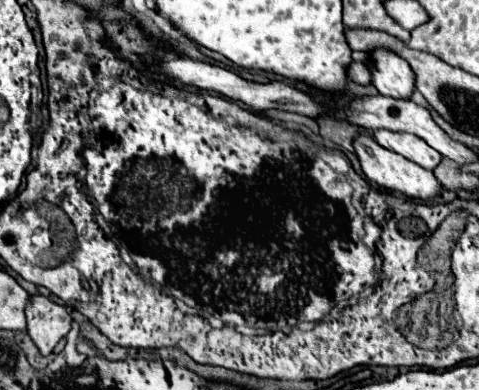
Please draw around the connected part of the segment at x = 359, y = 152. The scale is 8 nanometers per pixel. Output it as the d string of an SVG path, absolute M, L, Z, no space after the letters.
M364 133L354 135L352 145L354 145L356 157L358 157L358 161L360 161L362 173L364 173L370 181L374 181L374 183L378 183L378 185L382 185L382 187L386 187L386 189L400 191L400 193L404 193L404 195L408 195L408 197L416 197L416 199L428 199L428 197L438 195L438 193L442 191L442 185L438 183L438 179L434 177L432 171L426 171L426 169L422 169L420 165L404 159L402 155L392 153L392 151L380 147L370 135L364 135Z

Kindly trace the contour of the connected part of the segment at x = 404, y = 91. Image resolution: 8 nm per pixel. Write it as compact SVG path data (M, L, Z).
M374 49L370 53L370 83L380 95L394 99L408 99L414 87L414 73L410 65L388 49Z

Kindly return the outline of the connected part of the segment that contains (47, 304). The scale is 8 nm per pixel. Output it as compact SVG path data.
M30 295L30 305L26 307L26 331L42 355L52 353L56 343L60 339L64 339L66 333L70 331L70 323L72 323L72 317L68 315L68 311L62 305L54 303L48 297L42 297L42 295Z

